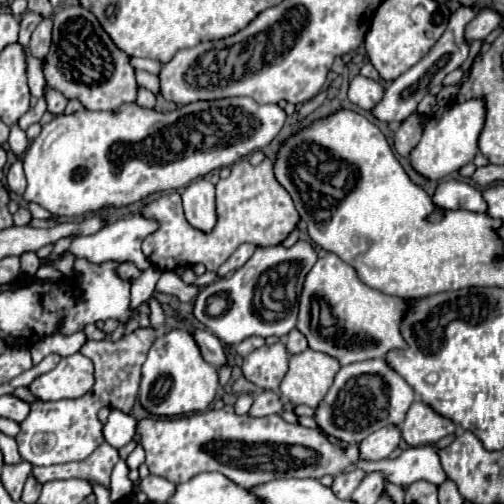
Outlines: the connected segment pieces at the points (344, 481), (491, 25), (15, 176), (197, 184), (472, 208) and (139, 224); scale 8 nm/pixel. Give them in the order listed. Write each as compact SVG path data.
M353 470L353 472L343 472L343 474L339 474L337 478L335 478L335 482L333 482L333 492L335 492L335 496L337 498L343 498L343 500L347 500L351 494L353 494L353 490L361 484L361 480L367 476L367 472L365 470Z
M484 9L465 28L465 42L485 40L501 24L501 15L491 9Z
M17 160L9 172L7 172L7 182L9 182L9 188L15 192L15 194L23 194L25 192L25 186L27 186L27 180L25 180L25 174L23 174L23 162Z
M205 178L193 180L191 184L187 184L183 188L181 200L183 200L183 210L185 210L187 222L203 232L211 232L213 224L217 222L215 186Z
M447 180L441 182L433 196L431 202L435 210L427 216L429 222L439 222L447 210L469 210L469 212L485 212L487 204L477 188L473 188L467 182L459 180Z
M125 216L109 226L105 226L101 232L93 234L93 236L77 236L73 238L71 246L69 246L69 254L75 256L75 260L87 260L93 264L103 264L103 262L133 262L141 272L145 272L151 264L145 260L145 256L141 256L141 240L145 236L149 236L149 232L153 232L153 228L157 228L157 224L153 224L153 220L145 220L143 216Z

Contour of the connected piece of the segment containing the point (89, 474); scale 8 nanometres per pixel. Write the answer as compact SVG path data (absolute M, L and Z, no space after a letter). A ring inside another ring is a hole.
M101 444L95 448L91 456L87 456L81 462L65 462L57 466L47 468L33 468L33 478L41 484L51 480L67 480L67 478L81 478L91 484L101 484L109 488L109 474L111 474L111 462L117 462L119 454L113 446ZM113 456L113 458L111 458Z

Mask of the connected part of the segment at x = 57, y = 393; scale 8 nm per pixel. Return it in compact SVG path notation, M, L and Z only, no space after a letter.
M83 354L61 358L61 362L47 374L33 380L29 390L39 400L81 398L95 384L93 362Z

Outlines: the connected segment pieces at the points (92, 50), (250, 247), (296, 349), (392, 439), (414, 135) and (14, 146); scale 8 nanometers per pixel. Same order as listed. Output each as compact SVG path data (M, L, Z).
M79 4L63 6L53 14L53 42L51 50L45 56L45 80L47 88L59 90L67 100L79 100L87 110L109 110L115 112L121 104L131 104L137 100L137 80L135 80L135 68L131 66L131 56L119 50L109 34L101 28L99 20L85 10Z
M241 244L231 256L229 256L229 260L217 270L217 276L219 278L223 278L225 274L229 274L229 272L233 272L233 270L237 270L237 268L241 268L251 256L253 256L253 252L255 252L255 244Z
M291 330L289 336L285 338L285 348L287 348L287 352L293 356L293 354L299 354L299 352L307 350L309 346L307 346L305 336L303 336L299 330Z
M379 428L359 442L361 460L383 460L387 458L401 442L401 432L397 428Z
M413 112L401 128L395 132L395 150L401 156L409 156L409 152L415 148L415 144L421 140L421 122L417 118L417 112Z
M13 126L13 128L11 128L11 136L9 136L9 148L11 148L11 152L13 152L17 158L23 158L23 152L27 150L27 146L29 146L27 134L25 134L19 126Z

